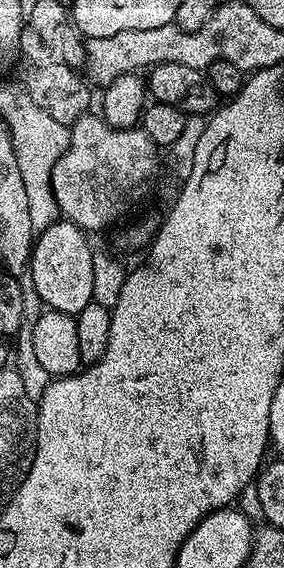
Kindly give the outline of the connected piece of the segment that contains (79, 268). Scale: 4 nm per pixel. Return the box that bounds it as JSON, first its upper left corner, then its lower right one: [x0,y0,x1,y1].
[30,219,94,314]

